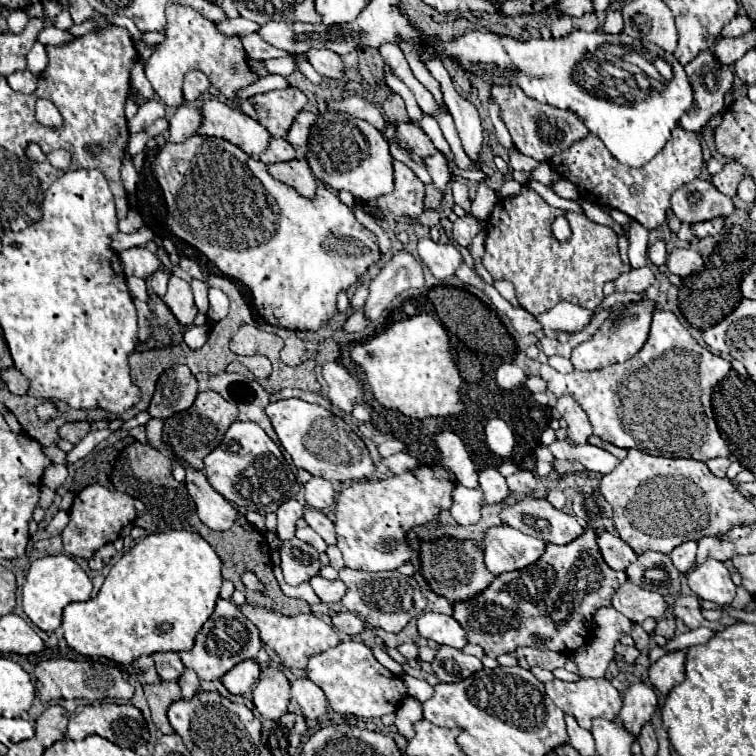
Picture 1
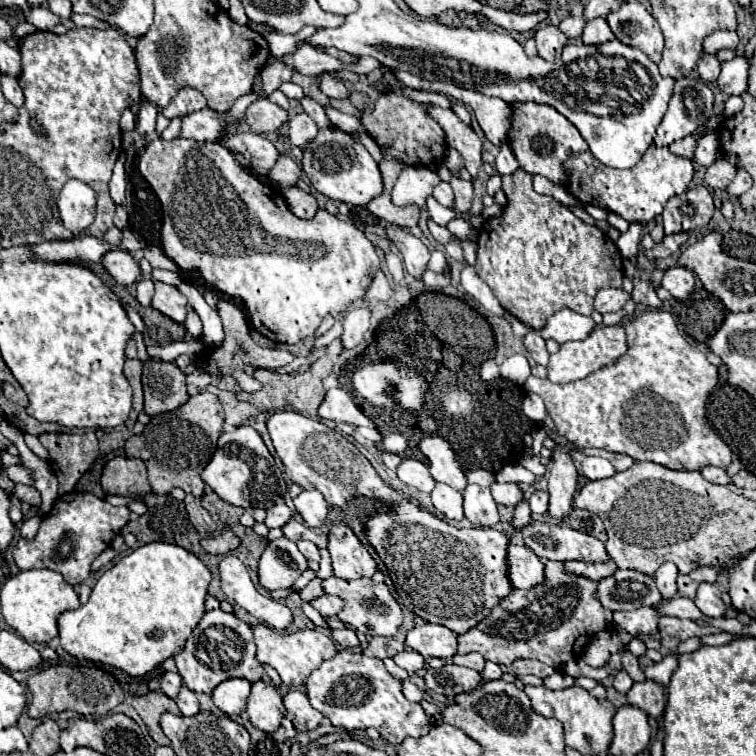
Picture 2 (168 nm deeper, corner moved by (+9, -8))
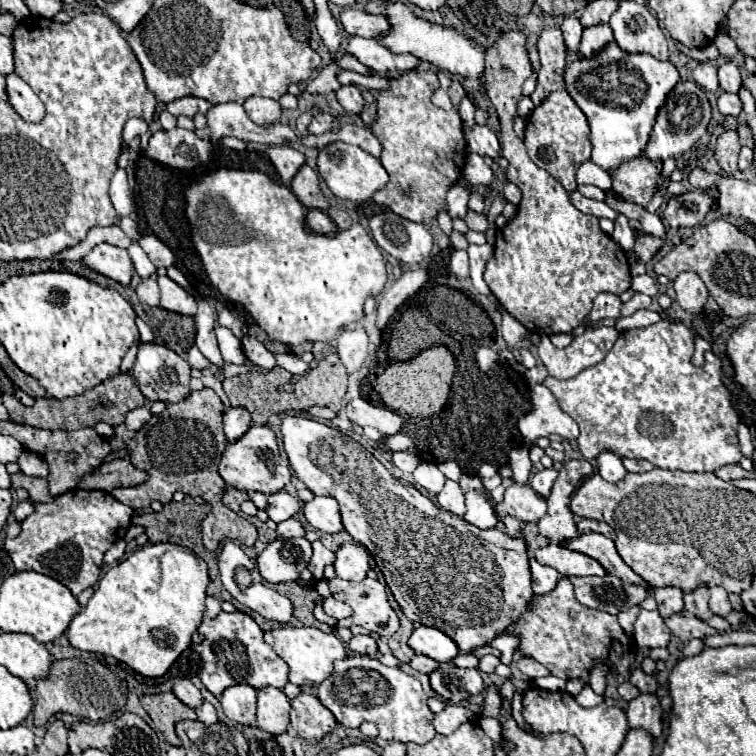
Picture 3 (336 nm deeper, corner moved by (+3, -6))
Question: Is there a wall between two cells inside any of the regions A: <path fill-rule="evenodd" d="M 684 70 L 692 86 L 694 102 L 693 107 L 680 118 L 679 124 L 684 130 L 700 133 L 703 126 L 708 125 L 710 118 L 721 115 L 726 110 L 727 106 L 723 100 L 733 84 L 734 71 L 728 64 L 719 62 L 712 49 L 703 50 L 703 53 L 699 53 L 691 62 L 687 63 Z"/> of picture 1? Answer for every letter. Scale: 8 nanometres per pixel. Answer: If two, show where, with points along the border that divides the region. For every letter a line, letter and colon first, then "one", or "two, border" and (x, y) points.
A: one

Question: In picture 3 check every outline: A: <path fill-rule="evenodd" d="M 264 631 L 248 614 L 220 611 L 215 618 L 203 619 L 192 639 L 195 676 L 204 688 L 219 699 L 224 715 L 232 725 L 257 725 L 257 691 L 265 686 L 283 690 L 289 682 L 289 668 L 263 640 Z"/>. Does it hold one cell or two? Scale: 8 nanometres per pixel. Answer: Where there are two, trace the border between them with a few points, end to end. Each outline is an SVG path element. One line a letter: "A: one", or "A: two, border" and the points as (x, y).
A: two, border (256, 691), (248, 683), (233, 683), (219, 698)

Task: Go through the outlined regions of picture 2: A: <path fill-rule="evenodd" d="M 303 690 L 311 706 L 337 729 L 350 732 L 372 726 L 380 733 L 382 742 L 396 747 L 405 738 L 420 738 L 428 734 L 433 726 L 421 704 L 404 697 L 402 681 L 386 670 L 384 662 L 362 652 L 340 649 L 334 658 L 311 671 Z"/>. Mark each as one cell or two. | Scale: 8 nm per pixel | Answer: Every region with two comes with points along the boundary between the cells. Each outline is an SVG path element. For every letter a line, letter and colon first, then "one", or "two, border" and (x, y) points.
A: one

